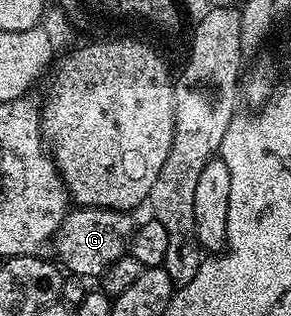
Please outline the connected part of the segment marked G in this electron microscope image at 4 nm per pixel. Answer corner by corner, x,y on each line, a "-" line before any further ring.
83,206
70,209
63,224
51,239
56,261
66,271
84,280
100,279
105,270
112,268
127,254
129,241
135,229
134,215
124,210
108,210
98,206

